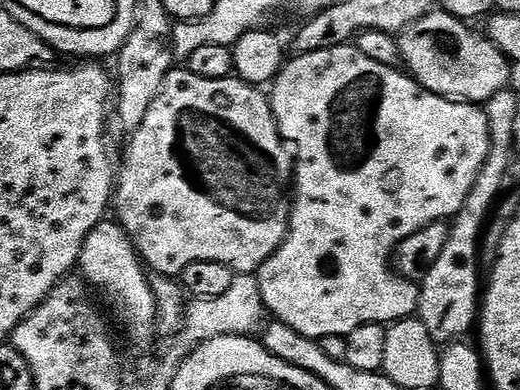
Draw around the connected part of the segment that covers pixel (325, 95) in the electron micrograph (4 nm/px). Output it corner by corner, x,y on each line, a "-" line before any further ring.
354,45
330,47
304,55
296,54
294,58
288,58
284,62
279,76
269,87
271,112
275,115
279,134
290,144
297,158
293,163
291,230
287,232
287,240
275,250
273,257
261,264
257,272
263,306
270,314
271,311
275,314
272,316
278,322
289,325
289,329
297,329
297,333
318,340
330,335
345,337
353,333
353,329
361,329
361,325
390,325
399,319
410,319
419,310
420,284
410,283
393,270
395,249
401,241
413,237
413,233
429,225
454,220
465,205
491,152
491,130
486,110
474,103
447,99
443,95
433,93
412,79
406,70
380,65
378,61
365,57
365,53
361,53

